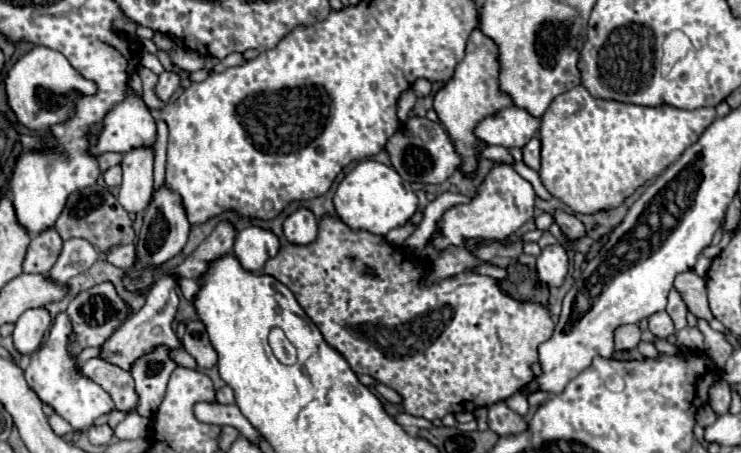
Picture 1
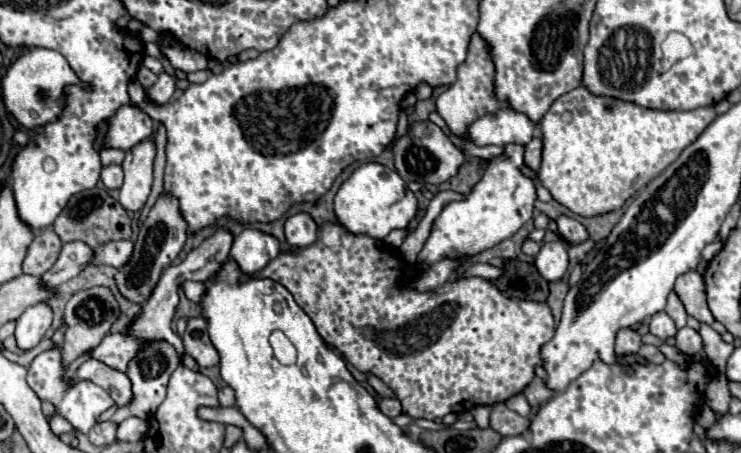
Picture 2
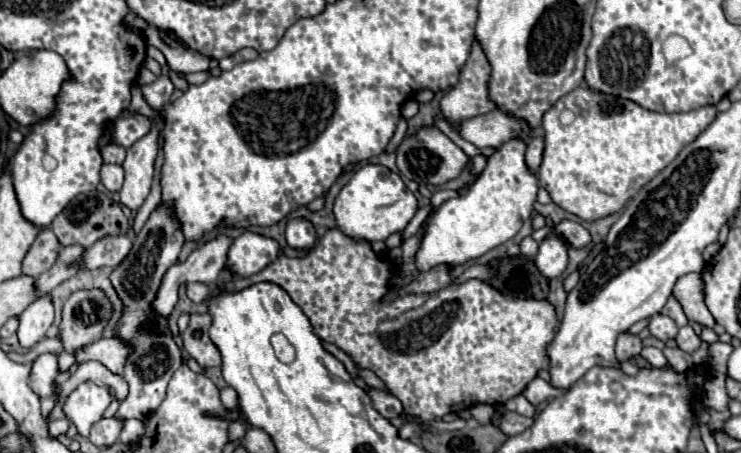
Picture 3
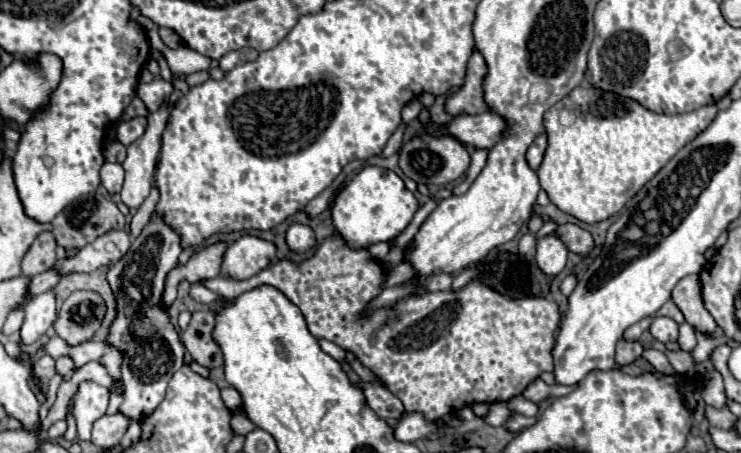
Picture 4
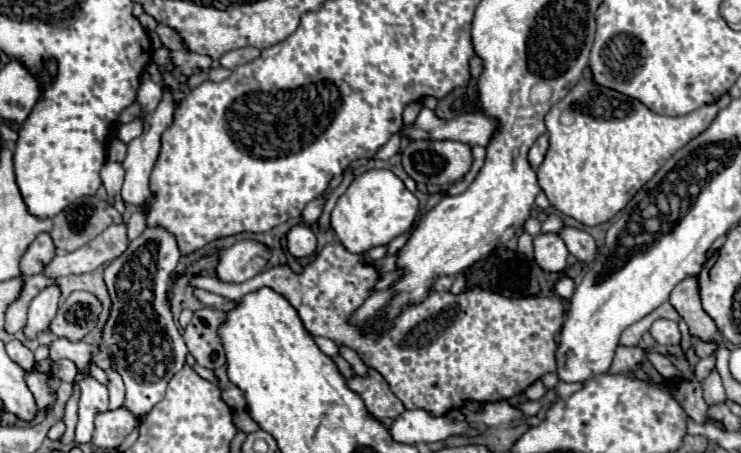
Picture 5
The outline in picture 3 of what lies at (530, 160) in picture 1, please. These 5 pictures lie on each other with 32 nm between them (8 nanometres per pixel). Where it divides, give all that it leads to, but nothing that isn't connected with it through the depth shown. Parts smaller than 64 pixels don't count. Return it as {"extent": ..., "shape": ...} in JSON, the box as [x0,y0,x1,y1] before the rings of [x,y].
{"extent":[526,134,544,172],"shape":[[[536,134],[530,144],[528,144],[528,150],[526,150],[526,164],[532,172],[538,172],[540,168],[540,162],[542,162],[542,152],[544,152],[544,136],[542,134]]]}

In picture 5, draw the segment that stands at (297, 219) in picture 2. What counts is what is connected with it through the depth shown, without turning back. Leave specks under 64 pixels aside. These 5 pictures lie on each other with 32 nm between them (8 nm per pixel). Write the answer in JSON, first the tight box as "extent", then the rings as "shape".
{"extent":[288,226,316,258],"shape":[[[294,226],[288,232],[288,250],[294,258],[310,258],[316,252],[316,234],[308,226]]]}

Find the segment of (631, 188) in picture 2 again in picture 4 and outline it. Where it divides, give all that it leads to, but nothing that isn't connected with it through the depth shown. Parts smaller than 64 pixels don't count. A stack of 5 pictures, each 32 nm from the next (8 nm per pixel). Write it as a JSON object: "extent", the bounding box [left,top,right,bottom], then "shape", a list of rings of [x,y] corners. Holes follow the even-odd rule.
{"extent":[538,84,716,224],"shape":[[[580,84],[544,114],[548,148],[538,168],[540,186],[562,212],[586,224],[602,222],[624,208],[680,148],[708,128],[716,114],[716,104],[676,116],[656,114],[632,98]],[[562,110],[578,116],[574,116],[574,122],[562,124]]]}

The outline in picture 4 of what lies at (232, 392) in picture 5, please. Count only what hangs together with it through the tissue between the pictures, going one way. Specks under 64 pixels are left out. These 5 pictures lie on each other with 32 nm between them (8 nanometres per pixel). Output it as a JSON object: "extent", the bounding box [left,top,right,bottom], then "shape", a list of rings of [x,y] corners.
{"extent":[222,386,242,412],"shape":[[[232,386],[222,390],[222,400],[224,400],[224,404],[226,404],[232,412],[236,412],[236,410],[242,408],[242,396],[240,396],[240,392],[236,392],[236,388],[232,388]]]}

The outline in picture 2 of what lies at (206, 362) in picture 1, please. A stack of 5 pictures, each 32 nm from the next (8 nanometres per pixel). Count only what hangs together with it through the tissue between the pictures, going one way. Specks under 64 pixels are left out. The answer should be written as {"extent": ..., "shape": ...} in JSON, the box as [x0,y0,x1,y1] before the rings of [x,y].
{"extent":[182,316,220,368],"shape":[[[194,316],[188,320],[188,328],[182,340],[186,354],[192,356],[200,368],[210,368],[220,364],[220,354],[208,338],[208,320],[204,316]]]}

